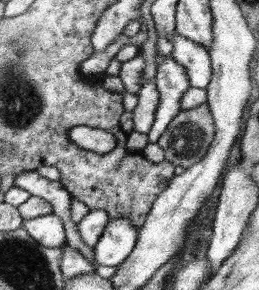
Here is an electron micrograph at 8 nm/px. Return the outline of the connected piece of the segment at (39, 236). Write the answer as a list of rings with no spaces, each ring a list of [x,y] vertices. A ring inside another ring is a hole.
[[[54,214],[26,219],[23,226],[36,243],[44,247],[62,247],[65,244],[65,227],[62,220]]]

